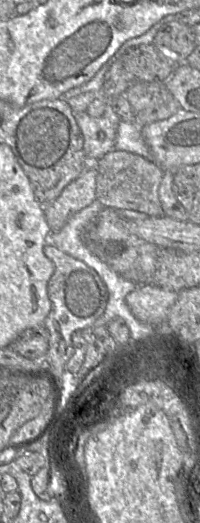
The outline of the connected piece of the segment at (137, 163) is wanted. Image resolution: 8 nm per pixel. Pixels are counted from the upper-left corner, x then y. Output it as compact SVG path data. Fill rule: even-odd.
M113 150L89 166L97 171L96 200L106 208L135 210L150 217L164 216L159 186L165 171L152 160L132 152Z

